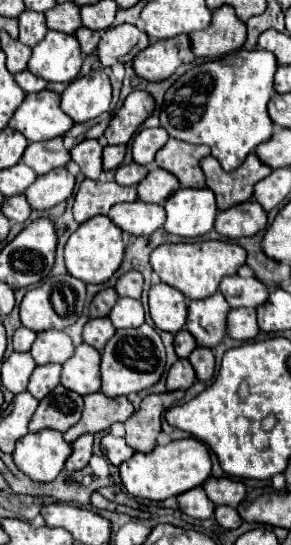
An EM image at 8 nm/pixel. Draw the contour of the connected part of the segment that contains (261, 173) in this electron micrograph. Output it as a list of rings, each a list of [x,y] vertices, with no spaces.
[[[250,153],[246,161],[234,171],[224,171],[212,155],[204,157],[200,167],[206,175],[206,187],[216,195],[216,205],[220,211],[252,199],[254,185],[272,173],[272,169],[264,165],[256,153]]]

